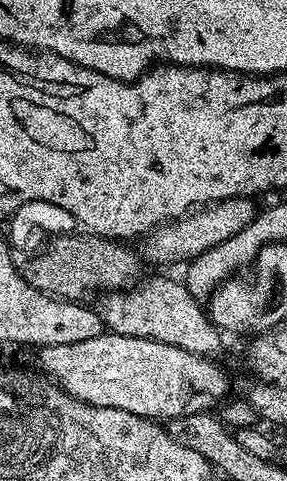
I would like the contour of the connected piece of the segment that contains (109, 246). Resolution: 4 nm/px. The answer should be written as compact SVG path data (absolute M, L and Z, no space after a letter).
M72 232L53 237L27 263L22 263L23 279L50 298L65 298L68 302L82 303L90 294L102 295L112 290L126 290L140 281L141 258L130 250L130 245L119 240L102 238L90 232Z

